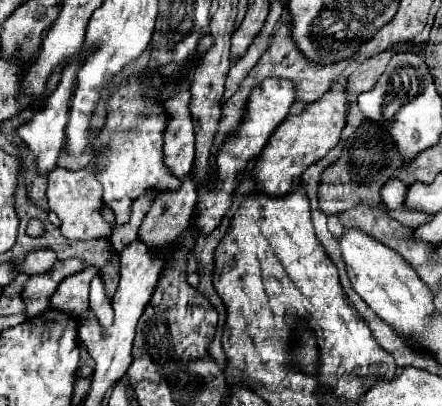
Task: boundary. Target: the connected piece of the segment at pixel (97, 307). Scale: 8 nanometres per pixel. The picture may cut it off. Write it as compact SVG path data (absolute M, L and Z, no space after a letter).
M97 275L91 281L91 295L89 295L89 307L91 311L99 317L99 323L111 325L113 323L113 309L111 309L111 301L105 297L105 289L103 289L103 279Z

